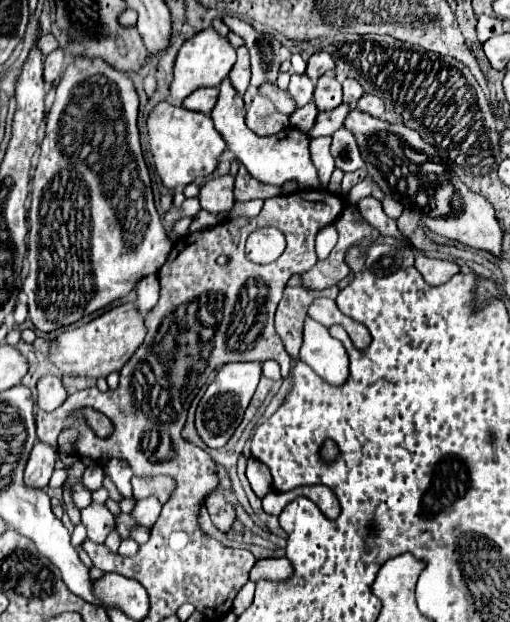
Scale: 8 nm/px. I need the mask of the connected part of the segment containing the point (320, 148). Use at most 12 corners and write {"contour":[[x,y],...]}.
{"contour":[[331,137],[311,139],[311,159],[325,189],[335,169]]}

